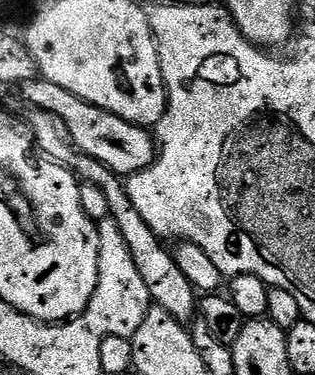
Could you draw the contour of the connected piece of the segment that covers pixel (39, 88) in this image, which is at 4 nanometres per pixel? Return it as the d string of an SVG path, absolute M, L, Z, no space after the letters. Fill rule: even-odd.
M35 79L21 82L22 97L27 106L51 113L68 127L68 135L74 146L84 155L104 163L112 172L119 175L139 173L153 165L156 156L156 141L149 128L133 125L76 95L56 87L56 83Z

